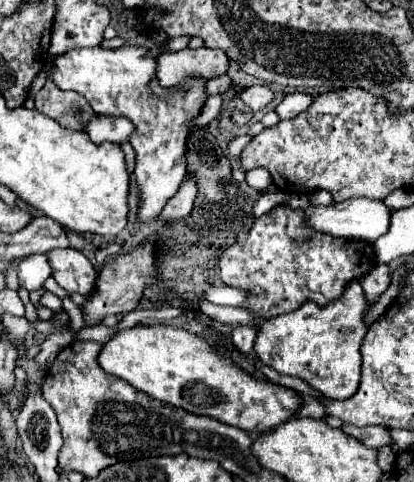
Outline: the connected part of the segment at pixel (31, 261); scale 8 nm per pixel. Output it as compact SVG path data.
M30 255L20 261L18 265L18 279L20 287L26 291L36 291L44 287L44 281L52 275L46 255Z

